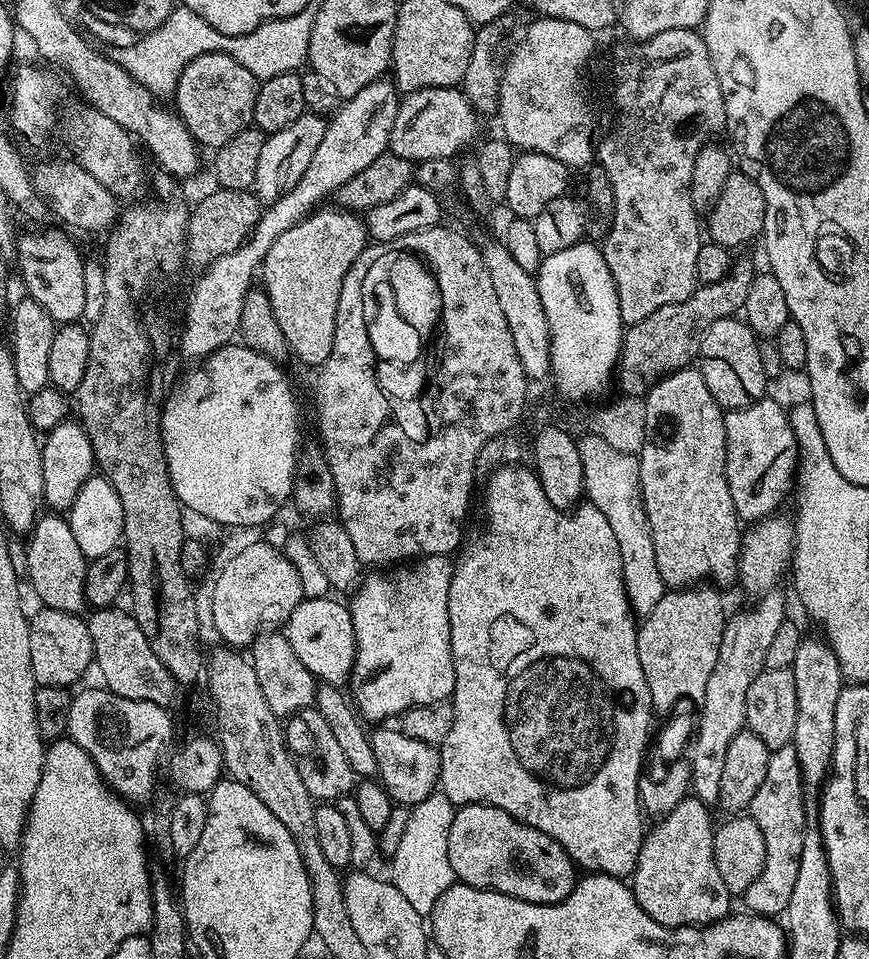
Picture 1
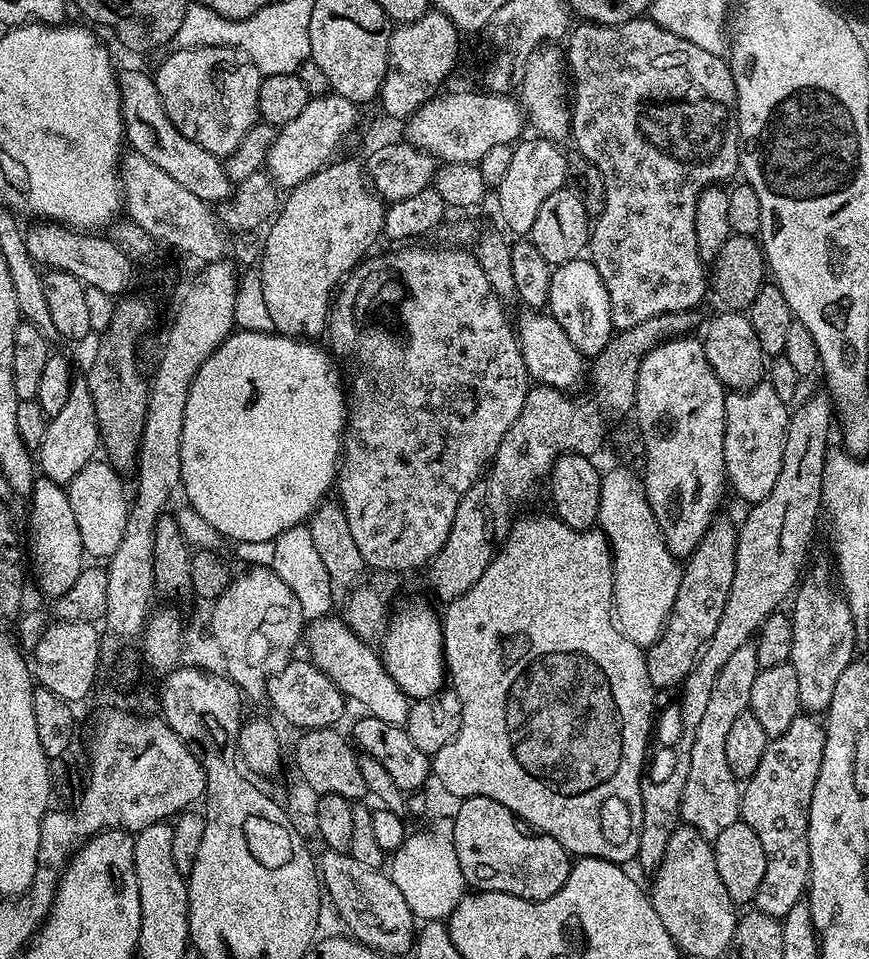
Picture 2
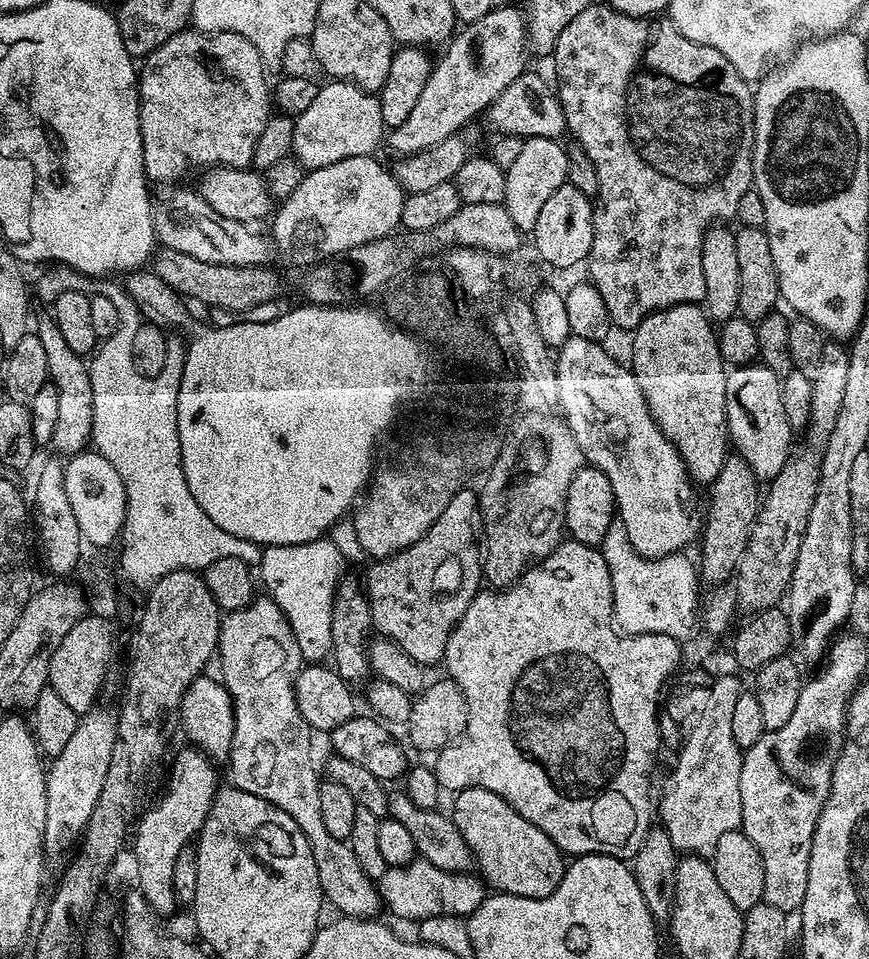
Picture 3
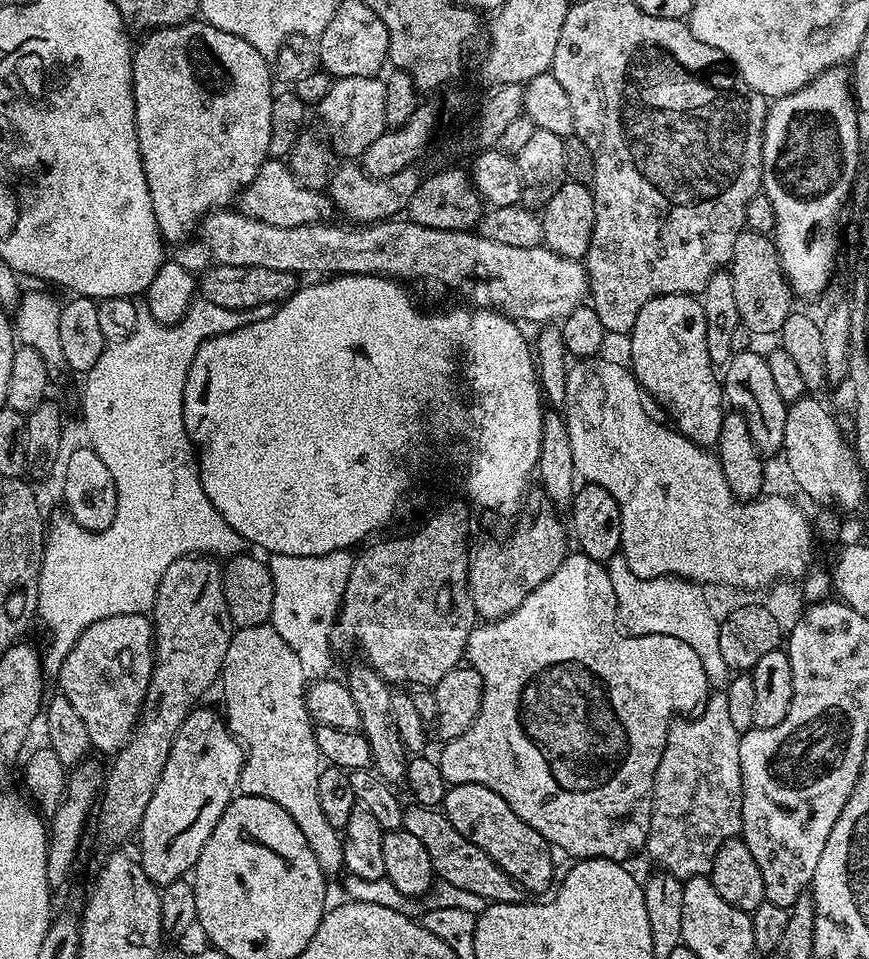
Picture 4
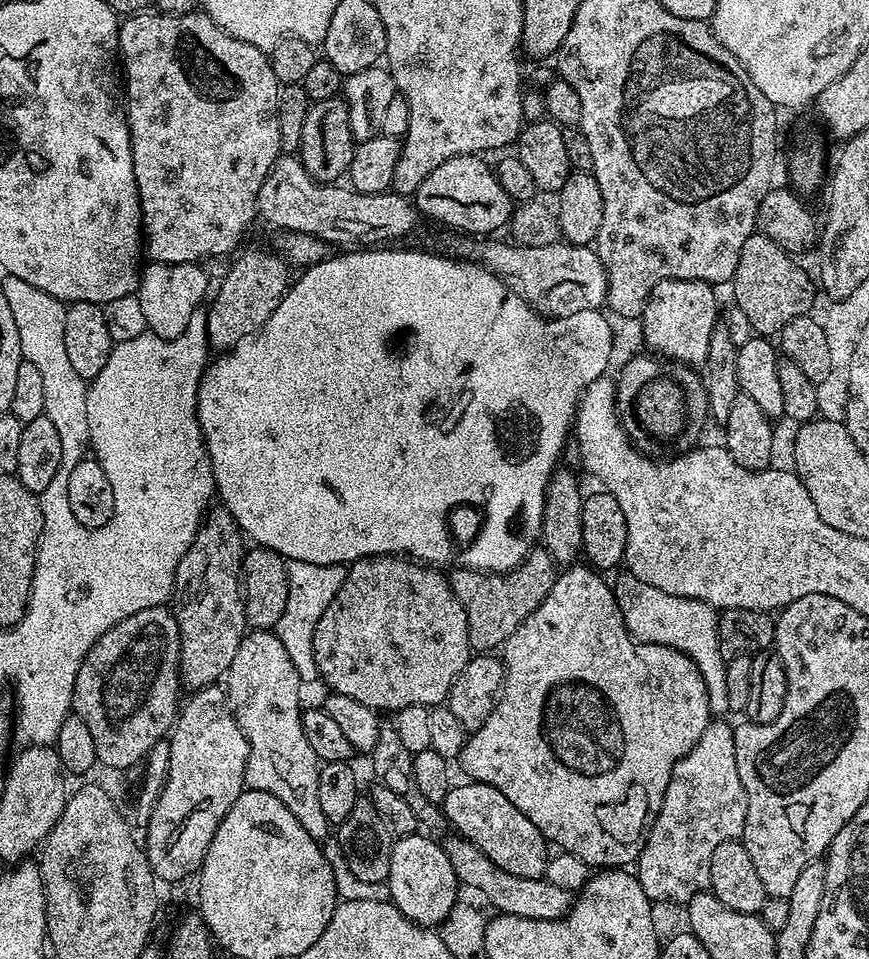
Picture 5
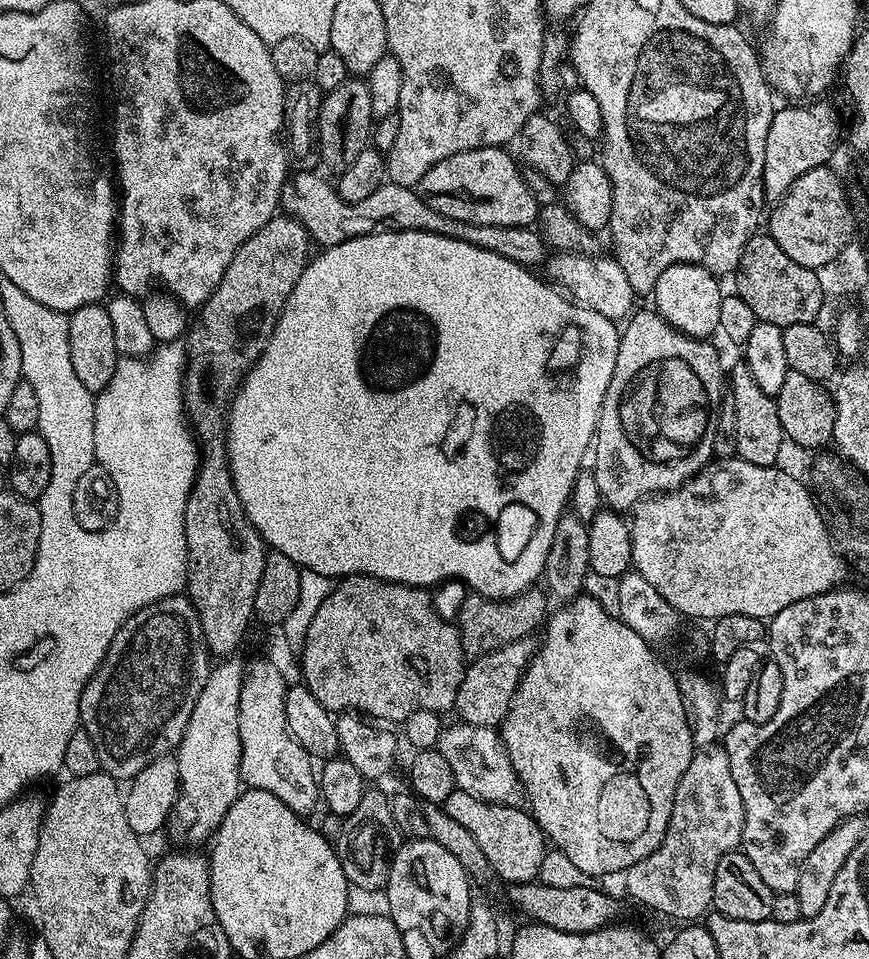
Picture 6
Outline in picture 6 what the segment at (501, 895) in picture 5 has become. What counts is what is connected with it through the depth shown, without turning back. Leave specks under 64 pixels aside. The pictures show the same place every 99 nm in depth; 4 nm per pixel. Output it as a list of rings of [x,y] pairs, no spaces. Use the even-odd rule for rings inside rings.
[[[541,882],[531,884],[513,884],[507,890],[512,904],[528,916],[529,921],[545,924],[554,930],[562,930],[566,934],[586,934],[599,928],[606,928],[621,919],[620,904],[608,892],[600,888],[592,888],[591,883],[584,885],[563,887],[550,886]]]

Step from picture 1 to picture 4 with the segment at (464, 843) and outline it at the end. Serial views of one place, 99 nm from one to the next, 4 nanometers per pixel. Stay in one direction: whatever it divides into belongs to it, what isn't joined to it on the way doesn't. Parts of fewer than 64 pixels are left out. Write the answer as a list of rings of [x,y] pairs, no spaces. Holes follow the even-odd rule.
[[[481,784],[451,785],[444,796],[442,811],[458,833],[474,842],[474,846],[482,846],[482,850],[486,850],[486,854],[490,854],[496,865],[506,870],[506,874],[510,874],[510,878],[514,878],[514,882],[518,882],[525,893],[544,892],[548,887],[553,887],[553,849],[542,838],[542,834],[538,834],[534,826],[526,826],[526,822],[522,822],[522,818],[510,810],[507,802],[494,794],[494,790]]]

